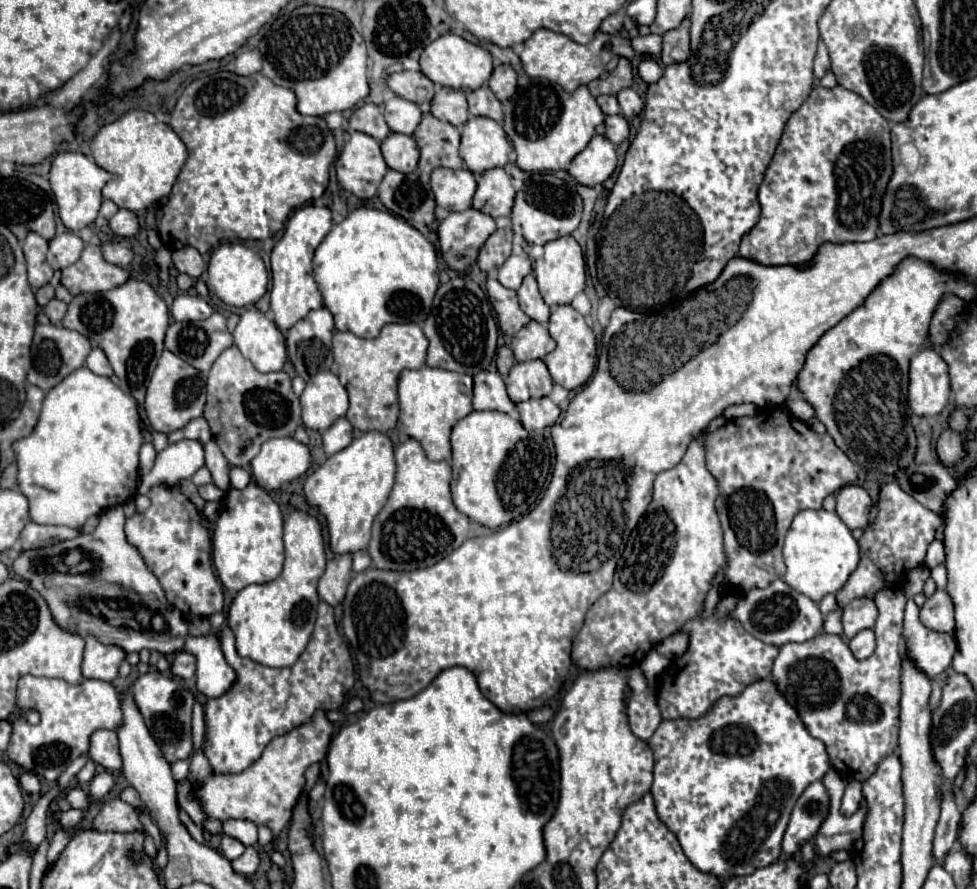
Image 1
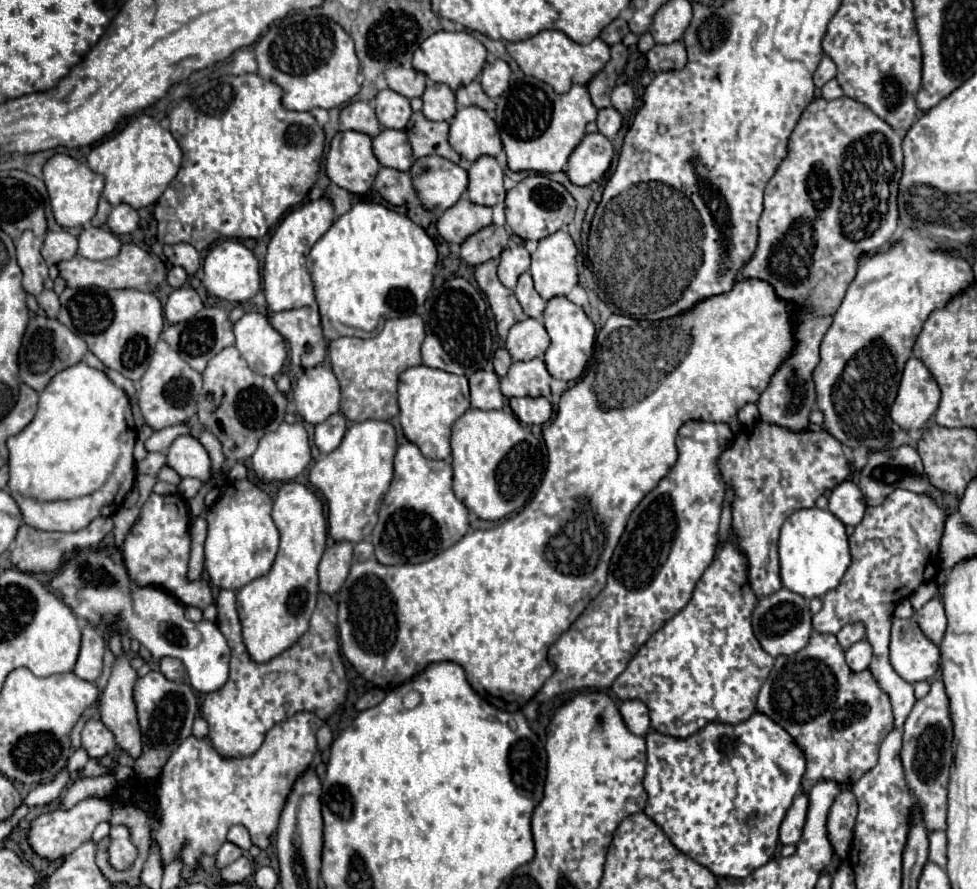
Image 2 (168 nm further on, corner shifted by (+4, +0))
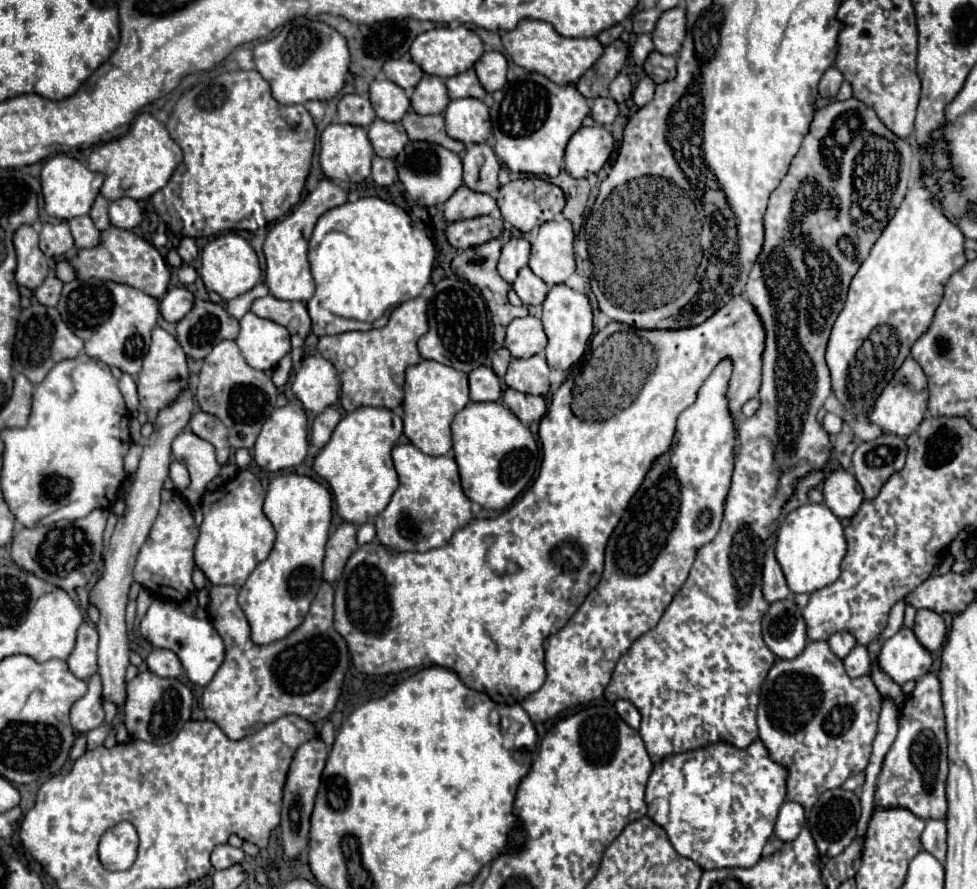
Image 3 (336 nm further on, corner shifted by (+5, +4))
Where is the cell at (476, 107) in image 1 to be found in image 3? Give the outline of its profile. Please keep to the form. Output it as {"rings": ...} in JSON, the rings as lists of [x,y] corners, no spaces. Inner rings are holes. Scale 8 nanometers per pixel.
{"rings":[[[469,68],[467,72],[457,74],[453,78],[447,78],[445,86],[449,90],[449,98],[451,100],[453,98],[481,98],[481,100],[485,98],[485,90],[479,84],[473,68]]]}

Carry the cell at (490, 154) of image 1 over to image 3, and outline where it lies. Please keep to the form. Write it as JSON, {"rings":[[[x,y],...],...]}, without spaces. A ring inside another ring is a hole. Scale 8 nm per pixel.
{"rings":[[[477,98],[451,100],[445,110],[445,130],[451,138],[465,144],[485,142],[491,134],[487,106]]]}

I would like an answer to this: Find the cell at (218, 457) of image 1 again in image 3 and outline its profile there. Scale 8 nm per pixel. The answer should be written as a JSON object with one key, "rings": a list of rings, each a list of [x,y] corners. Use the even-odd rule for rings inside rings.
{"rings":[[[197,412],[191,422],[189,422],[189,428],[203,440],[211,442],[217,450],[217,462],[219,464],[227,464],[227,458],[229,458],[229,444],[227,444],[227,430],[225,430],[225,424],[213,416],[213,414],[205,414],[205,412]]]}

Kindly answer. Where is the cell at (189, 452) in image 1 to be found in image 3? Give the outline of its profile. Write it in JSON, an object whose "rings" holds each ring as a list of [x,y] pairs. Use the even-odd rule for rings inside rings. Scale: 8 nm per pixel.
{"rings":[[[181,432],[173,440],[173,458],[181,464],[187,466],[191,474],[191,484],[181,492],[183,498],[195,506],[199,504],[205,486],[215,478],[233,478],[237,472],[237,466],[219,466],[215,460],[215,450],[213,444],[205,442],[193,432]]]}

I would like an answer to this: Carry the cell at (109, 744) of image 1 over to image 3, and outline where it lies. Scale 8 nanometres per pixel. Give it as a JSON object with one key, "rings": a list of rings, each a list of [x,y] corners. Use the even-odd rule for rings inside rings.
{"rings":[[[93,674],[93,678],[87,680],[87,686],[89,686],[87,694],[71,706],[71,724],[77,732],[93,730],[103,722],[103,708],[99,702],[103,688],[99,674]]]}

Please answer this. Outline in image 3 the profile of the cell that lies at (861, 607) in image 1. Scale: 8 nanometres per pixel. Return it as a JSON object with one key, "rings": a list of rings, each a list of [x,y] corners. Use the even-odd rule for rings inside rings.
{"rings":[[[837,632],[829,638],[829,646],[833,650],[833,654],[837,654],[841,660],[849,654],[849,650],[853,650],[855,646],[855,638],[849,634],[849,632]]]}

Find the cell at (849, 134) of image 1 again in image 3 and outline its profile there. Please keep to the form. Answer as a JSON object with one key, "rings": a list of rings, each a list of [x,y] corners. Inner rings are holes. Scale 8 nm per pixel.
{"rings":[[[857,98],[845,102],[835,100],[815,112],[811,130],[793,158],[787,176],[769,198],[765,212],[765,244],[745,286],[745,300],[751,302],[765,326],[763,380],[759,390],[761,408],[755,416],[745,418],[739,424],[739,452],[725,502],[723,524],[719,534],[697,552],[689,578],[665,608],[659,624],[637,638],[627,654],[621,656],[613,678],[605,688],[607,702],[629,700],[639,710],[639,734],[653,764],[663,762],[667,756],[697,750],[715,742],[747,748],[758,738],[755,714],[761,684],[775,662],[775,654],[765,646],[761,636],[761,618],[769,608],[761,594],[767,540],[777,532],[783,506],[793,498],[795,484],[805,478],[805,474],[823,470],[833,456],[831,438],[817,422],[817,412],[831,394],[831,378],[825,364],[827,340],[837,314],[843,310],[851,278],[869,256],[869,250],[907,194],[909,178],[913,178],[913,156],[909,142],[887,130],[867,104]],[[811,186],[819,196],[817,206],[813,204],[813,208]],[[791,274],[797,286],[791,286]],[[811,286],[815,288],[815,308],[809,308]]]}

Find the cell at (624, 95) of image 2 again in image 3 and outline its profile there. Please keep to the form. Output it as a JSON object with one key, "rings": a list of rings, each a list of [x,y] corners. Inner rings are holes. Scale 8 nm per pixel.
{"rings":[[[625,72],[617,74],[617,78],[609,84],[609,92],[611,92],[615,102],[627,102],[631,98],[631,94],[633,94],[633,86],[631,86],[629,76]]]}

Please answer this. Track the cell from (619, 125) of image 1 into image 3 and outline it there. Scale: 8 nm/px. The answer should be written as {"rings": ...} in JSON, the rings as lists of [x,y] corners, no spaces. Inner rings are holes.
{"rings":[[[595,98],[593,106],[591,106],[591,116],[595,120],[595,124],[599,126],[609,126],[613,124],[613,120],[617,118],[617,102],[613,102],[613,98]]]}

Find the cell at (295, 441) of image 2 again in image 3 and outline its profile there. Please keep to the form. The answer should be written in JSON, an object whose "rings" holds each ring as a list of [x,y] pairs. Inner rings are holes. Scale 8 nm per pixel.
{"rings":[[[291,400],[285,406],[275,408],[273,414],[269,416],[269,422],[265,422],[255,442],[253,458],[261,468],[269,472],[281,472],[281,470],[301,464],[307,456],[307,446],[309,446],[307,444],[307,414],[297,400]]]}

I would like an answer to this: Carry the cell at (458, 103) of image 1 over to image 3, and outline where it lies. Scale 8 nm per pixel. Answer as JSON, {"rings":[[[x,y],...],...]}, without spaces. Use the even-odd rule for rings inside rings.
{"rings":[[[439,76],[421,78],[411,96],[411,106],[417,114],[441,114],[449,104],[447,86]]]}

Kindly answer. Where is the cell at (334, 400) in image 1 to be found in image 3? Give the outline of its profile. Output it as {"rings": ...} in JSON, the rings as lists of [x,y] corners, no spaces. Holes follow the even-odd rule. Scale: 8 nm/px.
{"rings":[[[311,354],[303,358],[303,364],[295,372],[295,378],[291,382],[291,388],[305,410],[319,414],[321,410],[337,402],[341,382],[335,366],[329,360]]]}

